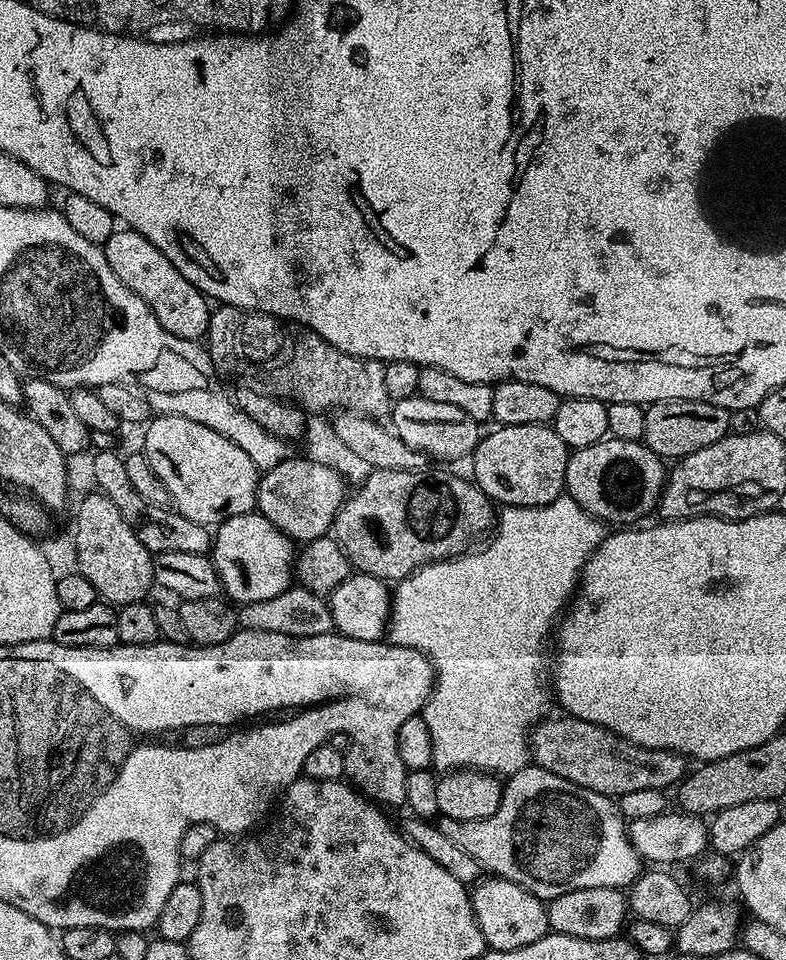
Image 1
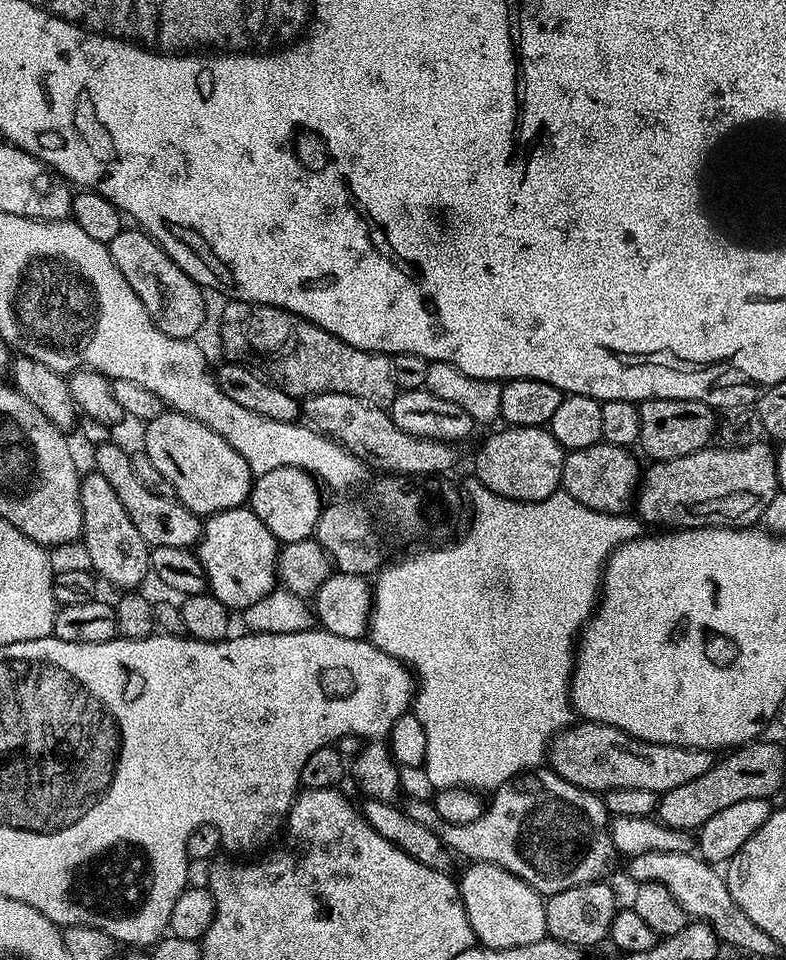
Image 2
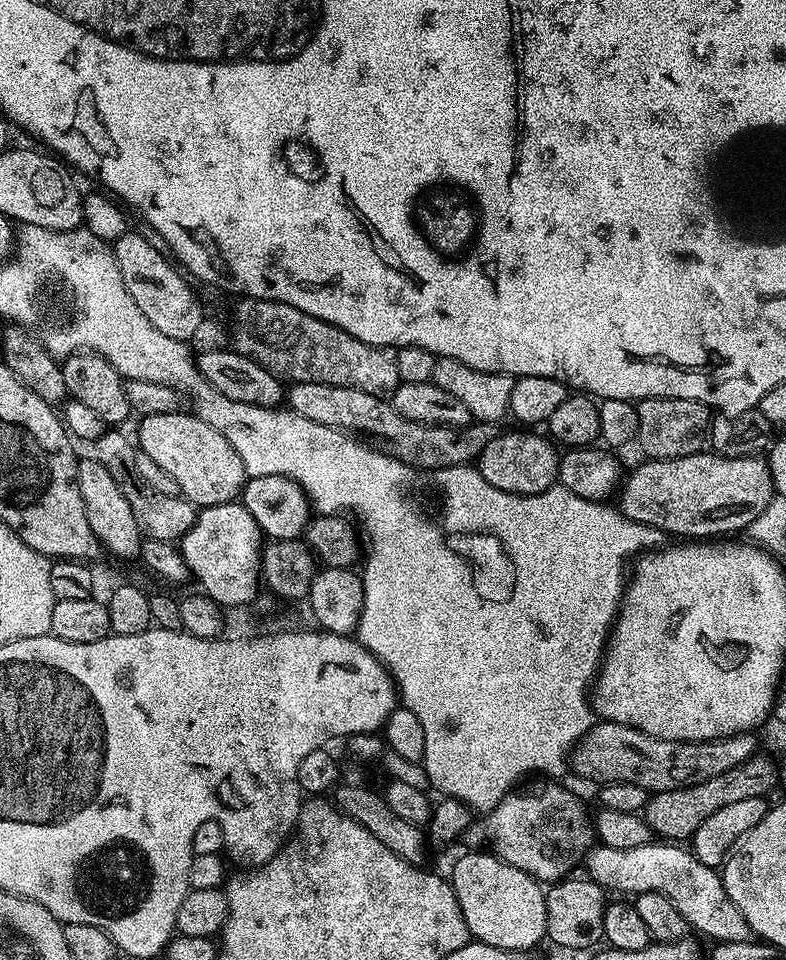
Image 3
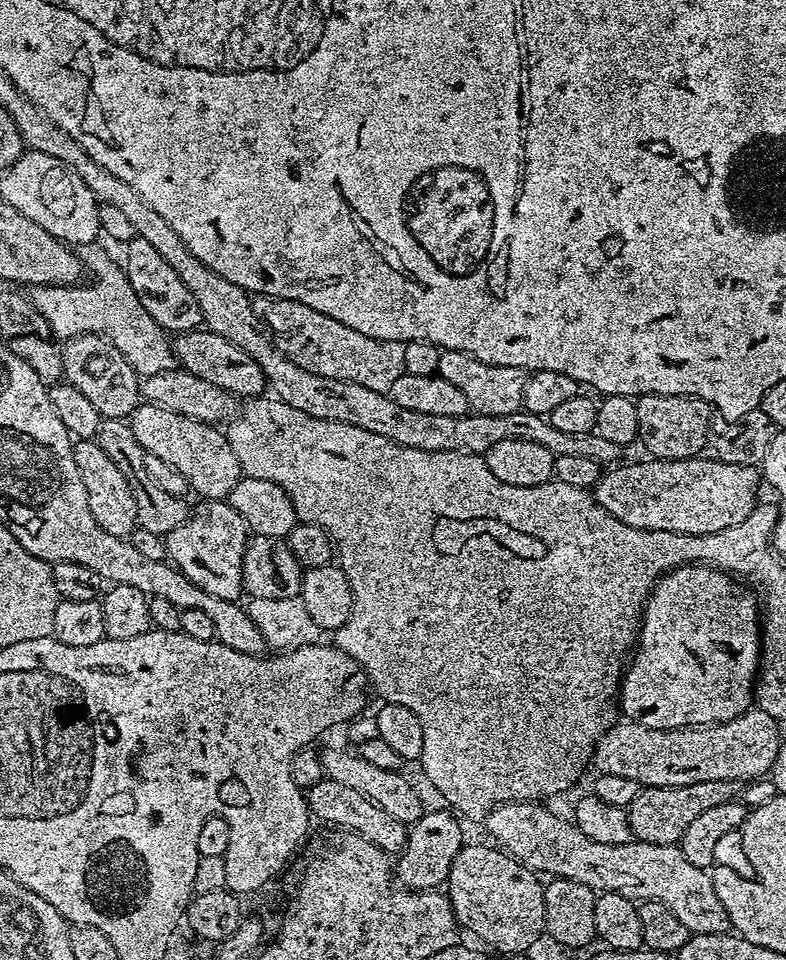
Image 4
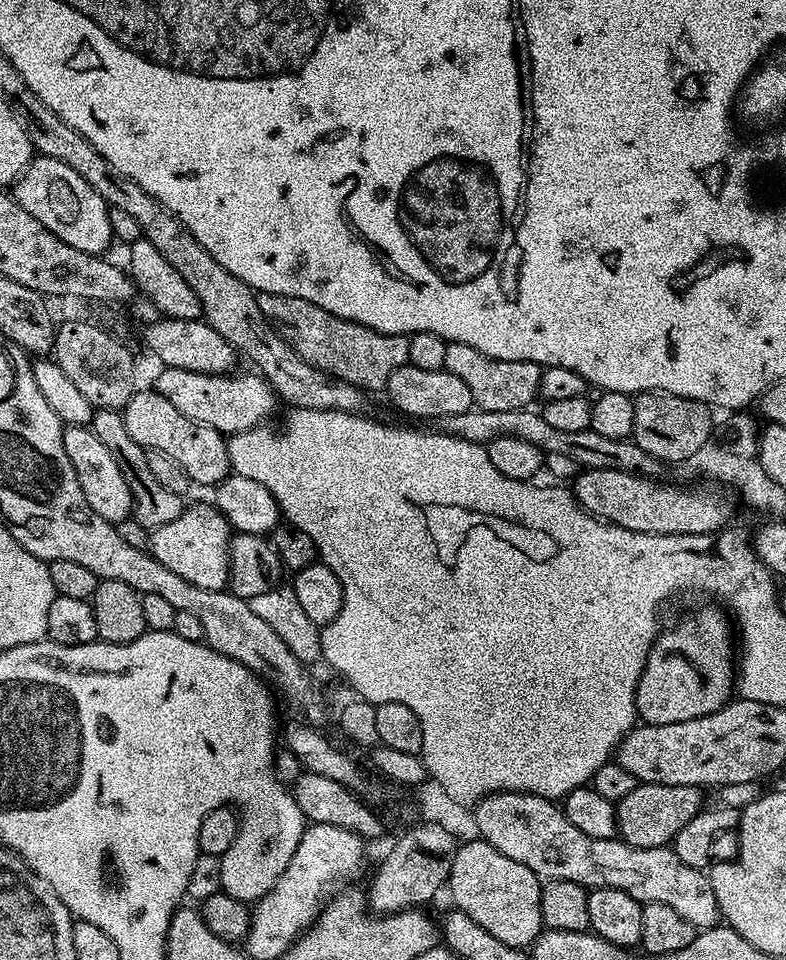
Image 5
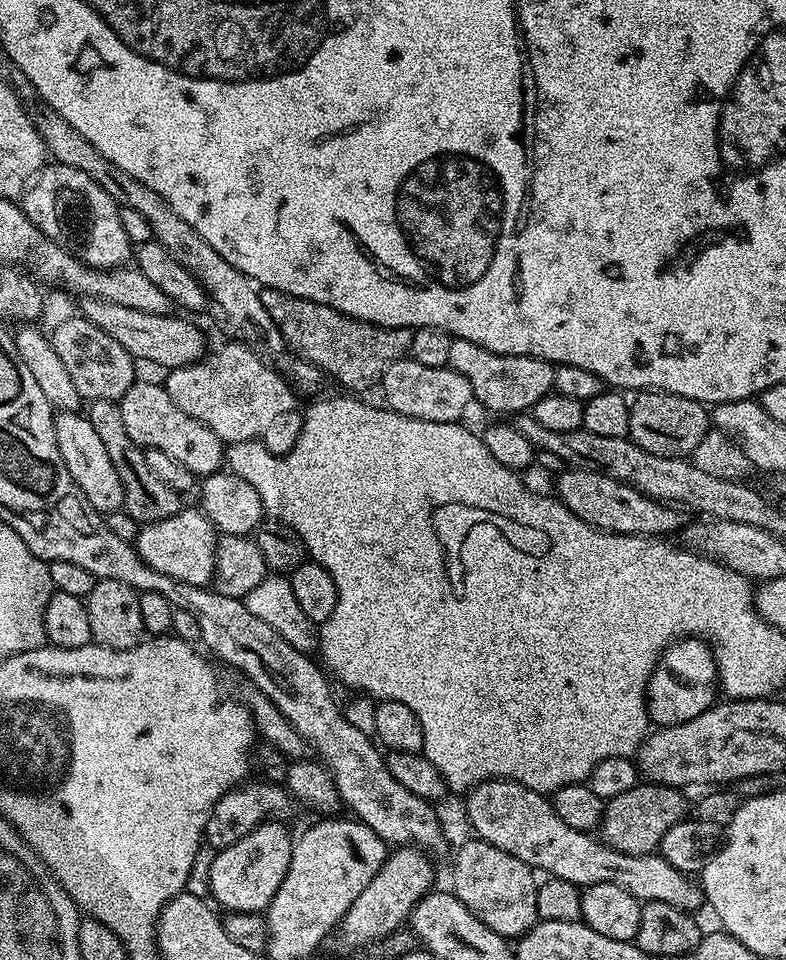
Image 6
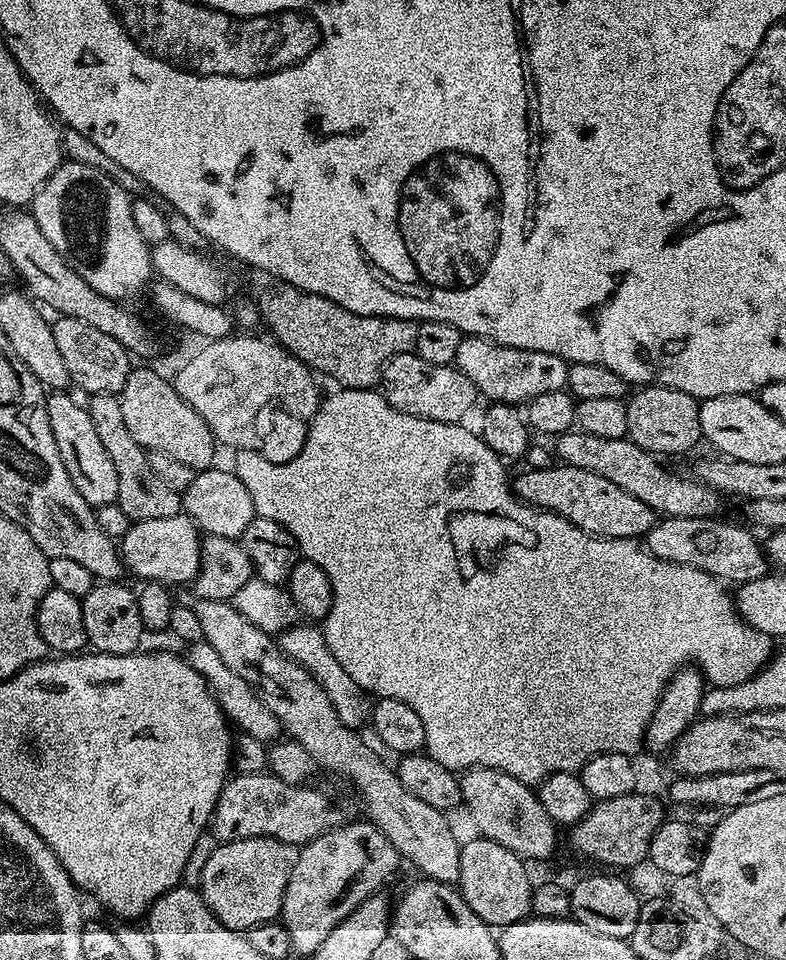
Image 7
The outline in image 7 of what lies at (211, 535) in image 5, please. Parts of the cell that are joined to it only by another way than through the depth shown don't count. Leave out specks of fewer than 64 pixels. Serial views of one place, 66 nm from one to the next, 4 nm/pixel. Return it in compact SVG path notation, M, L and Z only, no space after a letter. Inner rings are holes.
M178 515L170 518L150 518L137 520L126 530L118 547L125 569L133 572L144 582L157 584L191 585L200 569L200 541L202 533L189 516Z

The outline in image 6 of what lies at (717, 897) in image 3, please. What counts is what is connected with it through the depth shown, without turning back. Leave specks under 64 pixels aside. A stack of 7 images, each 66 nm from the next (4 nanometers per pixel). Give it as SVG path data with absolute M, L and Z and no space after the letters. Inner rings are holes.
M486 780L471 789L466 799L468 799L468 820L476 831L473 833L479 839L490 842L490 846L498 846L498 850L514 854L514 858L526 862L537 873L547 874L549 877L565 880L577 886L610 882L614 886L622 886L622 890L626 890L641 902L650 900L666 902L683 912L695 913L696 907L705 903L699 883L690 878L689 873L674 870L674 866L670 866L670 862L663 860L659 854L651 856L622 854L599 839L593 838L589 833L574 830L574 826L566 826L566 822L558 818L551 799L543 792L535 792L526 786L516 784L513 780Z

